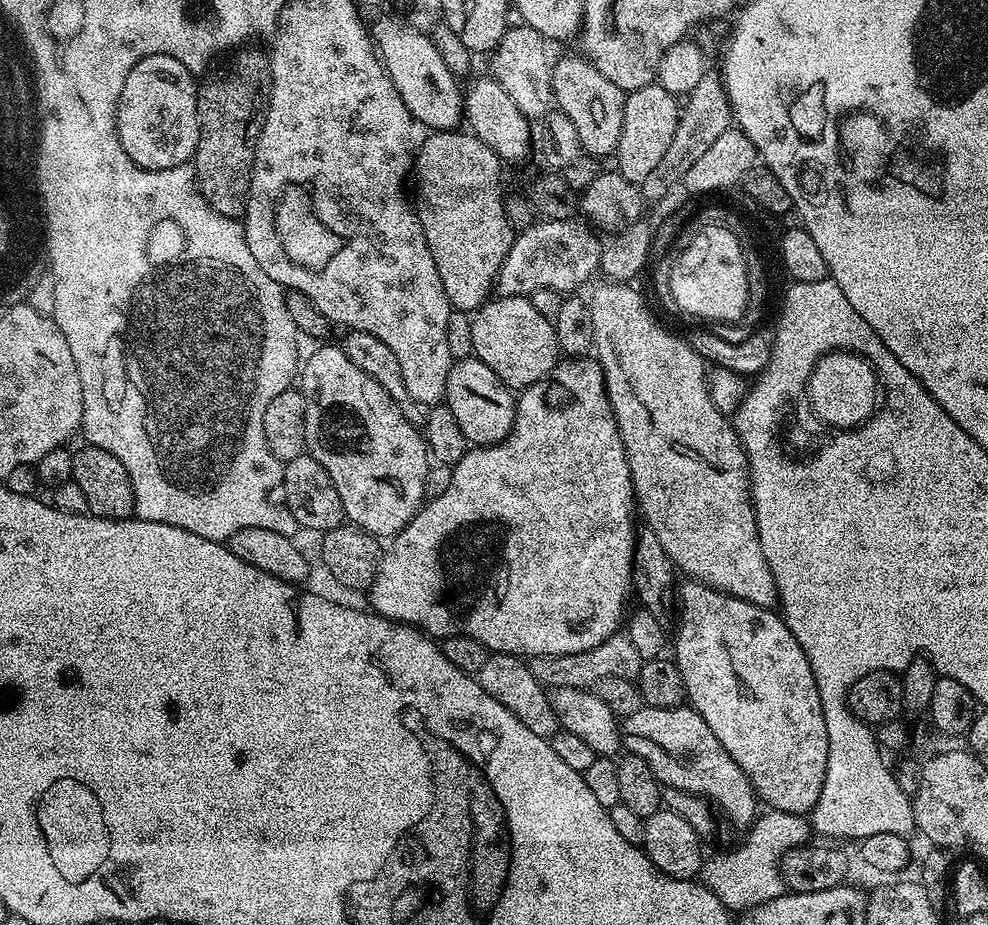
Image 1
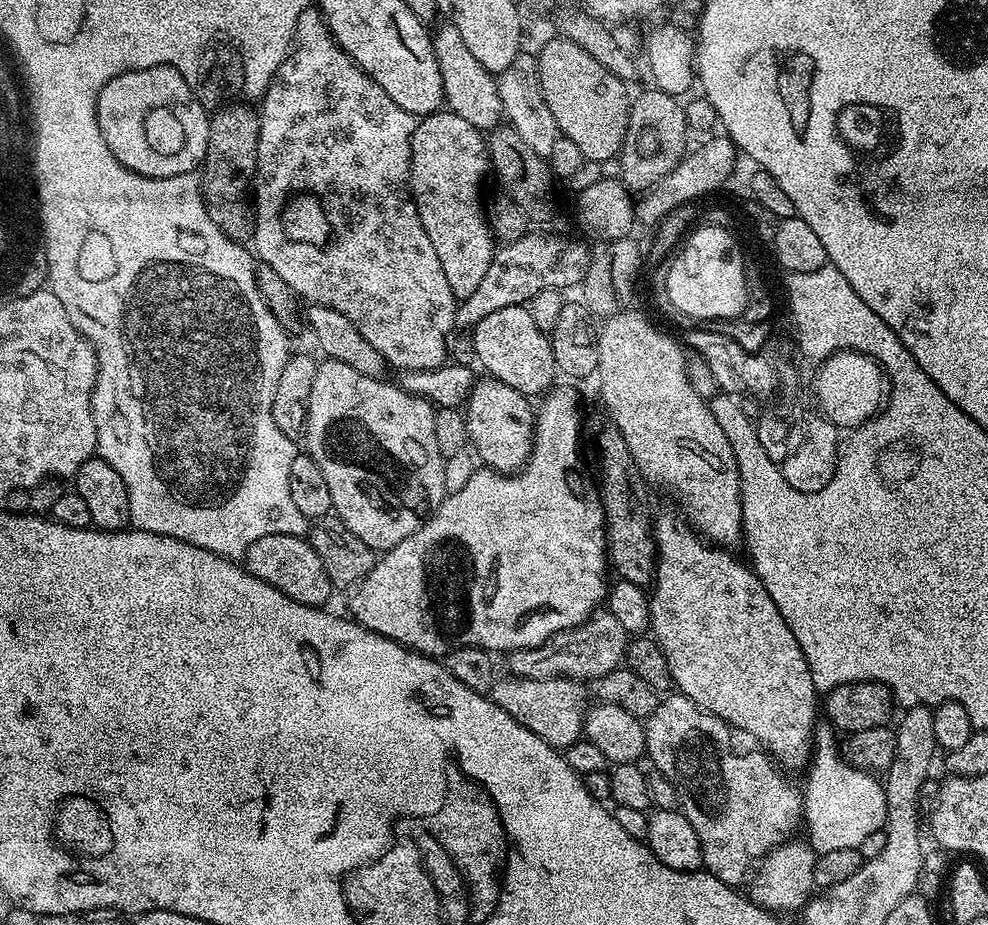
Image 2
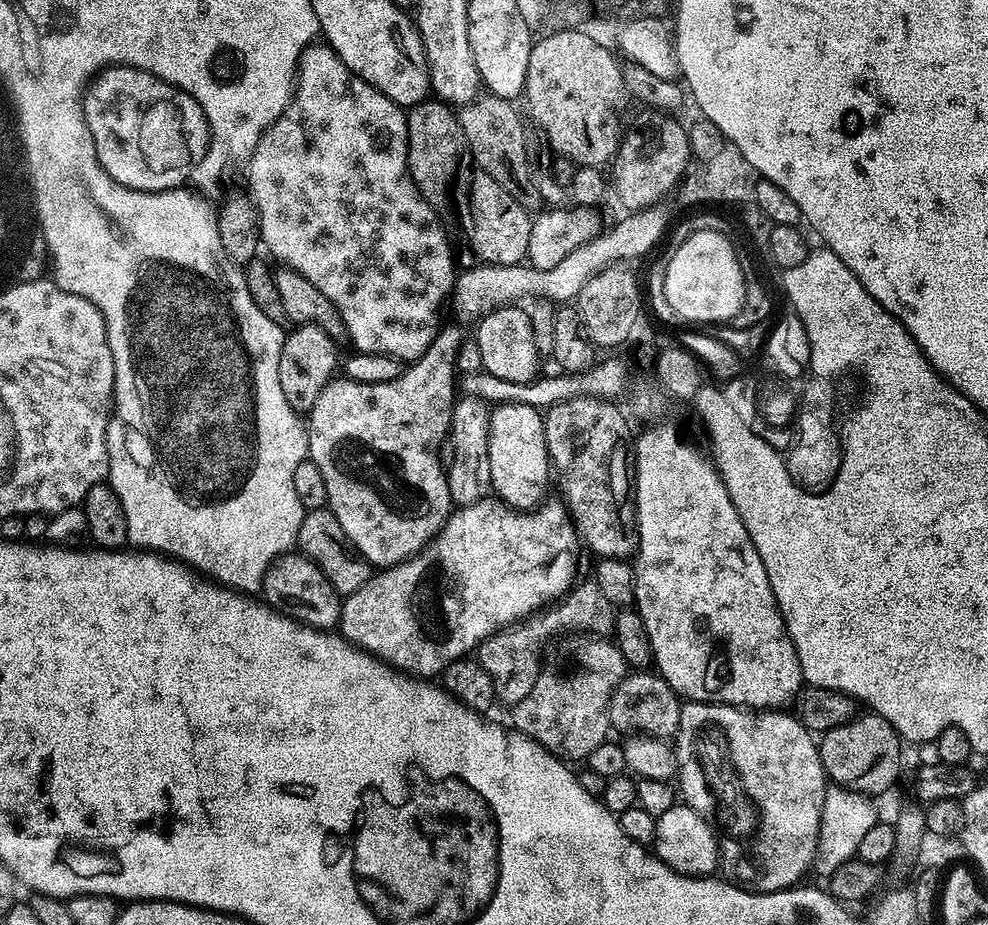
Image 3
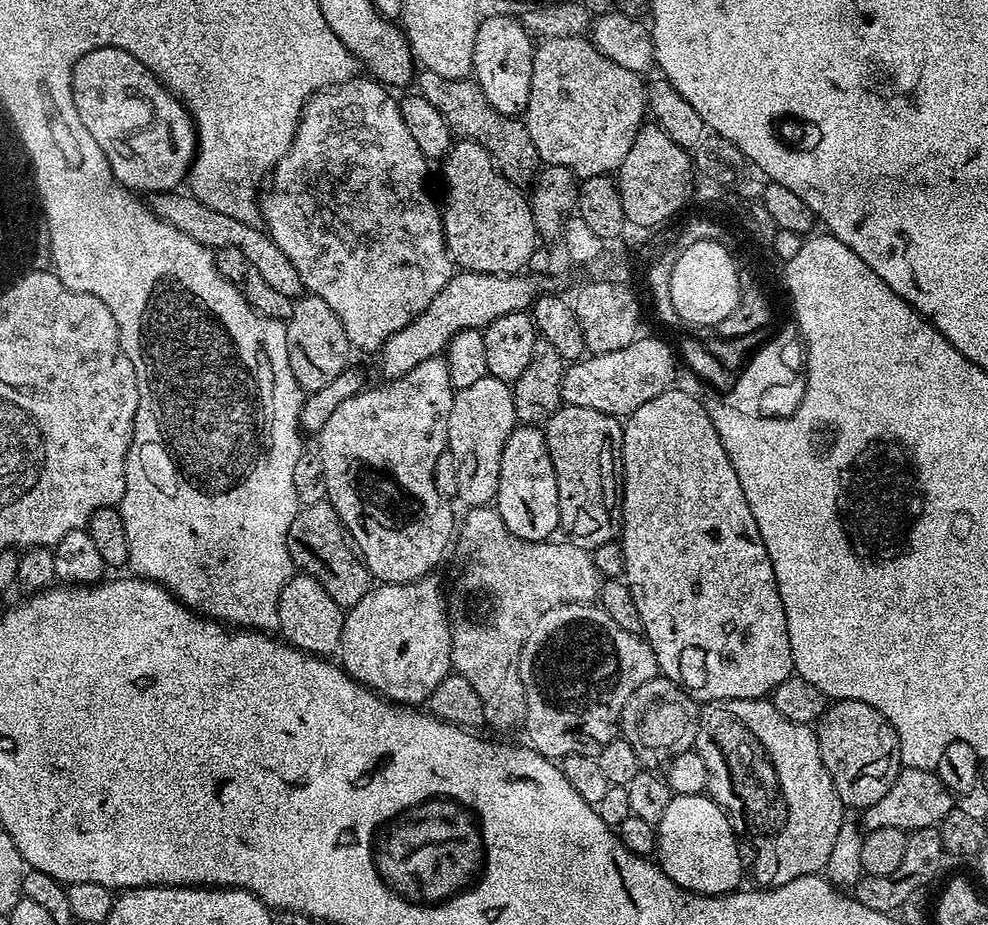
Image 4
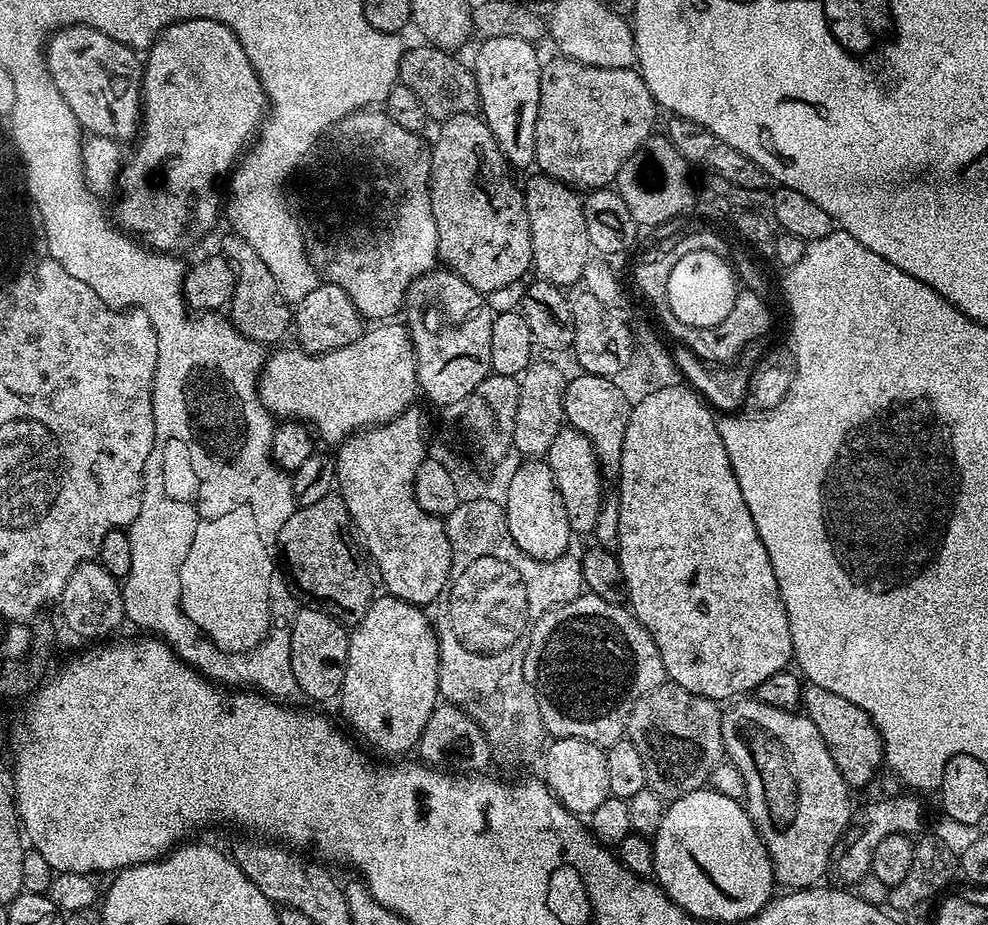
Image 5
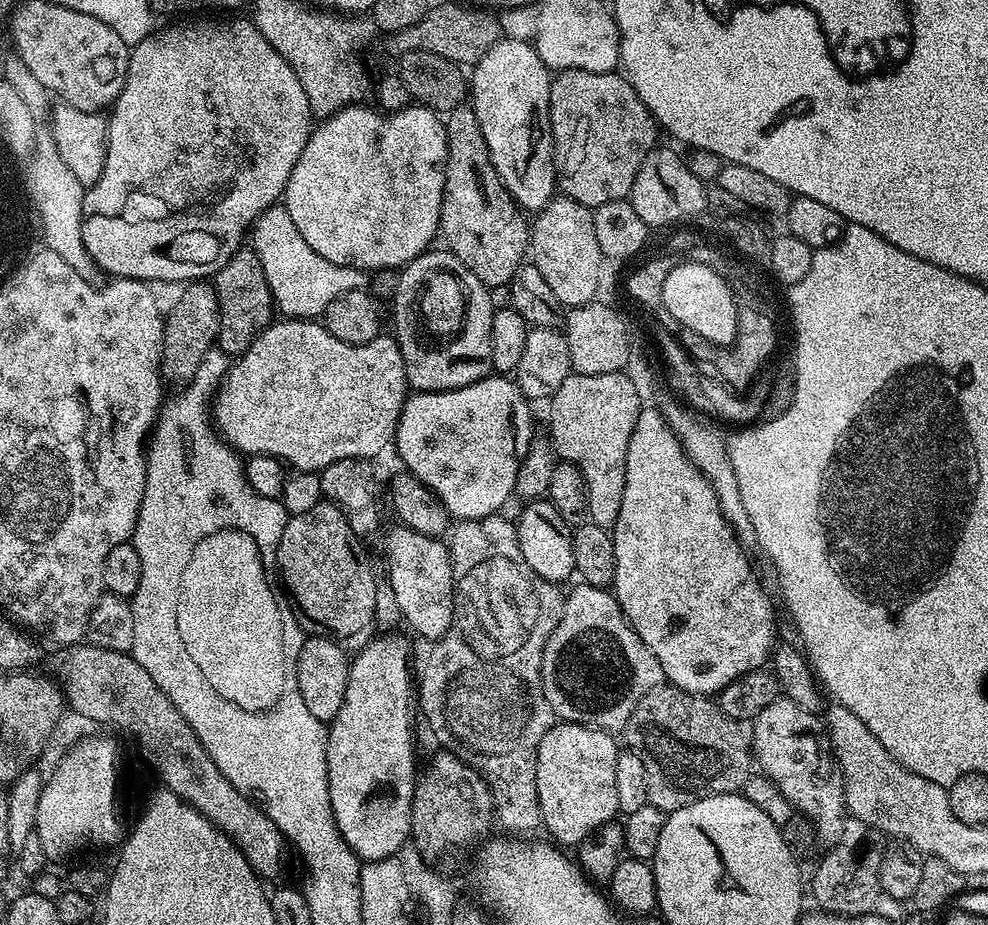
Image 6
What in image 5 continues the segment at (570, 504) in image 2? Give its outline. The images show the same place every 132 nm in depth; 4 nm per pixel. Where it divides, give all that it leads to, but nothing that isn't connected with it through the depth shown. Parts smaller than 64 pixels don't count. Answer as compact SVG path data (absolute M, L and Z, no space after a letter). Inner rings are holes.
M381 594L373 599L360 623L351 629L338 705L345 722L357 732L355 735L361 741L368 740L367 747L373 753L381 752L384 756L400 758L403 752L411 748L413 751L420 743L422 730L426 730L426 722L430 722L430 714L436 709L440 696L438 642L433 621L429 613L427 616L424 612L427 611L423 607Z

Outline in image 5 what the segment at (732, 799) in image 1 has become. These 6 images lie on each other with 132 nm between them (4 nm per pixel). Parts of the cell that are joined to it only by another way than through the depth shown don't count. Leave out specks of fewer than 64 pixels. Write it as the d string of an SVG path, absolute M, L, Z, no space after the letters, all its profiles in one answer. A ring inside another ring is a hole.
M740 698L735 702L729 703L723 709L720 725L722 726L724 751L727 759L738 770L738 774L742 774L742 782L744 783L743 803L746 805L748 816L754 822L754 826L758 830L758 834L770 854L777 885L784 890L799 890L819 885L823 881L820 879L827 872L829 875L830 865L834 860L834 853L837 851L842 837L847 833L848 825L852 822L854 803L852 804L851 798L848 797L850 795L848 783L842 778L838 766L834 766L834 758L830 758L830 750L826 750L826 742L822 742L822 734L818 734L818 726L814 726L814 722L810 722L810 718L799 711L787 712L786 710L774 710L774 706L766 706L761 700L755 698Z

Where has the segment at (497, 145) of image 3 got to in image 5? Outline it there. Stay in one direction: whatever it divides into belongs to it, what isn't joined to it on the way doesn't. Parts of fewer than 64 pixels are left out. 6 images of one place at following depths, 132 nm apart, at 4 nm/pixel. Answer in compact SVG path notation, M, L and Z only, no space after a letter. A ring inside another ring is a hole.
M420 42L417 48L405 47L400 63L399 83L410 86L414 95L426 106L426 114L433 121L449 120L454 114L475 113L480 102L476 85L476 73L460 60L455 60L451 51Z

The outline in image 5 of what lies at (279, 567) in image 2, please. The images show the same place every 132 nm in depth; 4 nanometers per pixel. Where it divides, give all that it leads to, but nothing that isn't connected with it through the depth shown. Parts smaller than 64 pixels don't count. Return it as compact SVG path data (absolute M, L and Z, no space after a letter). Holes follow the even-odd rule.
M319 606L301 607L296 613L290 634L290 666L294 670L296 687L305 692L312 700L335 701L340 695L340 687L344 681L344 663L348 657L349 629L334 619L329 612Z

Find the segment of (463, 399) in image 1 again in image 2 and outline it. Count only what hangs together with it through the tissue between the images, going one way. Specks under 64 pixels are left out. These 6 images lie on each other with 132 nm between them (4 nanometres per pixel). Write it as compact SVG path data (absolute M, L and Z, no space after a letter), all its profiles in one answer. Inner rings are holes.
M491 378L477 379L468 395L463 409L467 424L467 443L475 452L481 465L493 468L495 472L511 474L520 471L532 453L532 433L534 431L534 408L529 397L524 396L514 386Z

